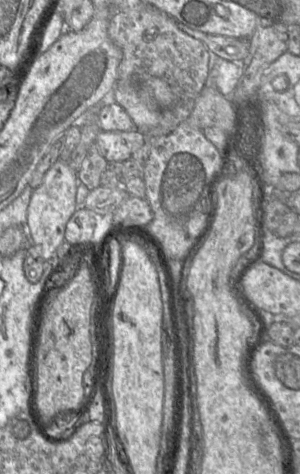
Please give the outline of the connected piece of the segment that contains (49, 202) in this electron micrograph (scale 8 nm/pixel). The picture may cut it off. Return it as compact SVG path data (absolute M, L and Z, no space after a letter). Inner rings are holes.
M57 160L45 173L39 187L32 191L27 210L27 232L31 243L41 247L45 261L49 261L56 249L65 241L65 228L73 213L79 208L76 191L79 180L68 161Z

